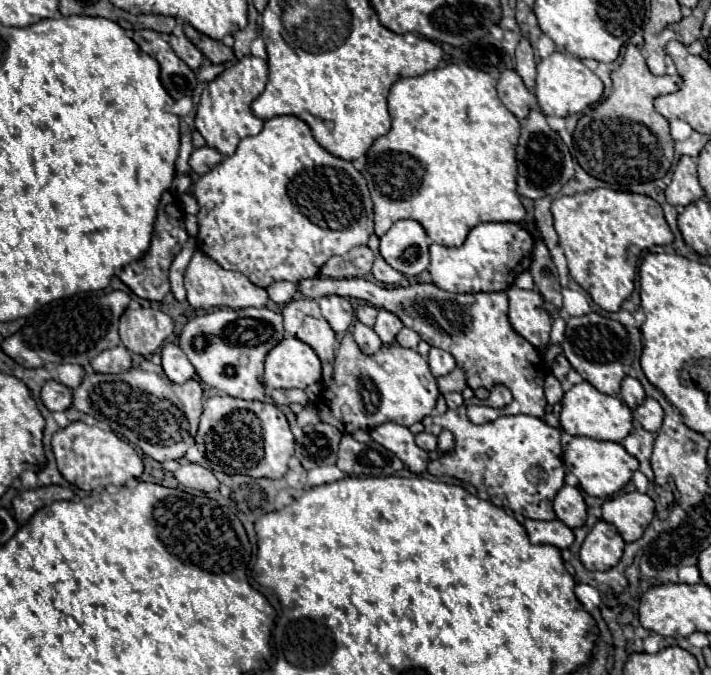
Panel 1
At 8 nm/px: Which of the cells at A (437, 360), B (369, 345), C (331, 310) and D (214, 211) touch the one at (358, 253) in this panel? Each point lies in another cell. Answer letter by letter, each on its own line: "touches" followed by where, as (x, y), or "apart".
A: apart
B: apart
C: apart
D: touches (339, 254)

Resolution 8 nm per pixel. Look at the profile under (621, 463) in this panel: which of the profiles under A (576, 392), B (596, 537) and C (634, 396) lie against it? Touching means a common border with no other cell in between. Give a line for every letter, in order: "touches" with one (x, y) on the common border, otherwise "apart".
A: touches (596, 438)
B: apart
C: apart

